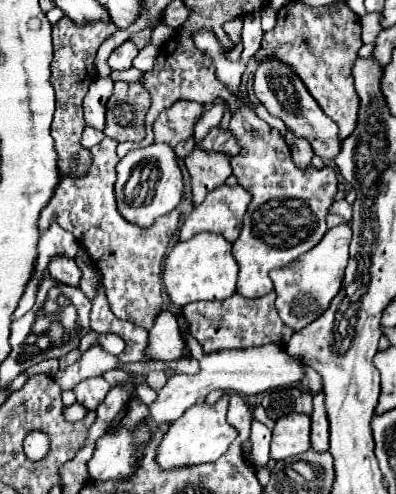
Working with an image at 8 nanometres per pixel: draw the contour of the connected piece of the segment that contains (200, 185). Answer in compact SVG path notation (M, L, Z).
M195 148L195 152L185 158L185 166L191 174L193 206L199 206L209 190L225 184L225 180L231 176L229 156L207 154L199 148Z

